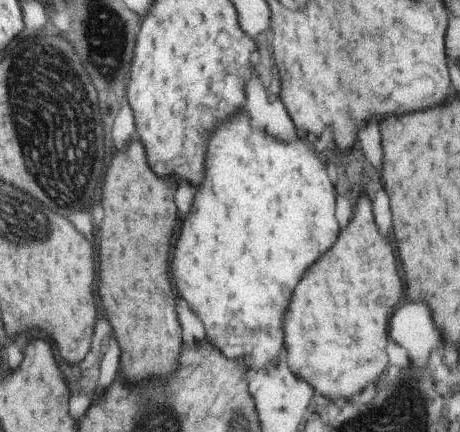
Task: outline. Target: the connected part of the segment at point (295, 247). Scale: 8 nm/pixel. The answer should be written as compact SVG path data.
M238 114L236 118L232 118L228 124L222 124L222 128L218 128L214 132L214 140L210 140L210 156L206 156L206 180L202 182L202 186L196 192L194 198L194 206L182 226L182 236L178 240L178 252L174 252L174 282L178 284L178 292L180 296L186 300L188 308L200 318L200 322L204 324L206 330L206 338L210 340L210 344L214 344L220 352L226 352L226 358L246 358L250 356L250 360L244 360L246 366L250 366L250 372L262 371L270 364L276 364L280 358L280 350L284 348L284 314L288 310L292 292L296 288L296 284L302 280L302 276L306 274L306 270L322 256L330 250L330 246L334 246L336 238L338 238L338 221L334 214L334 186L328 178L328 172L324 170L320 158L302 142L296 140L290 146L284 146L280 142L276 142L274 138L270 138L268 134L262 132L254 132L250 128L250 120L246 114Z

